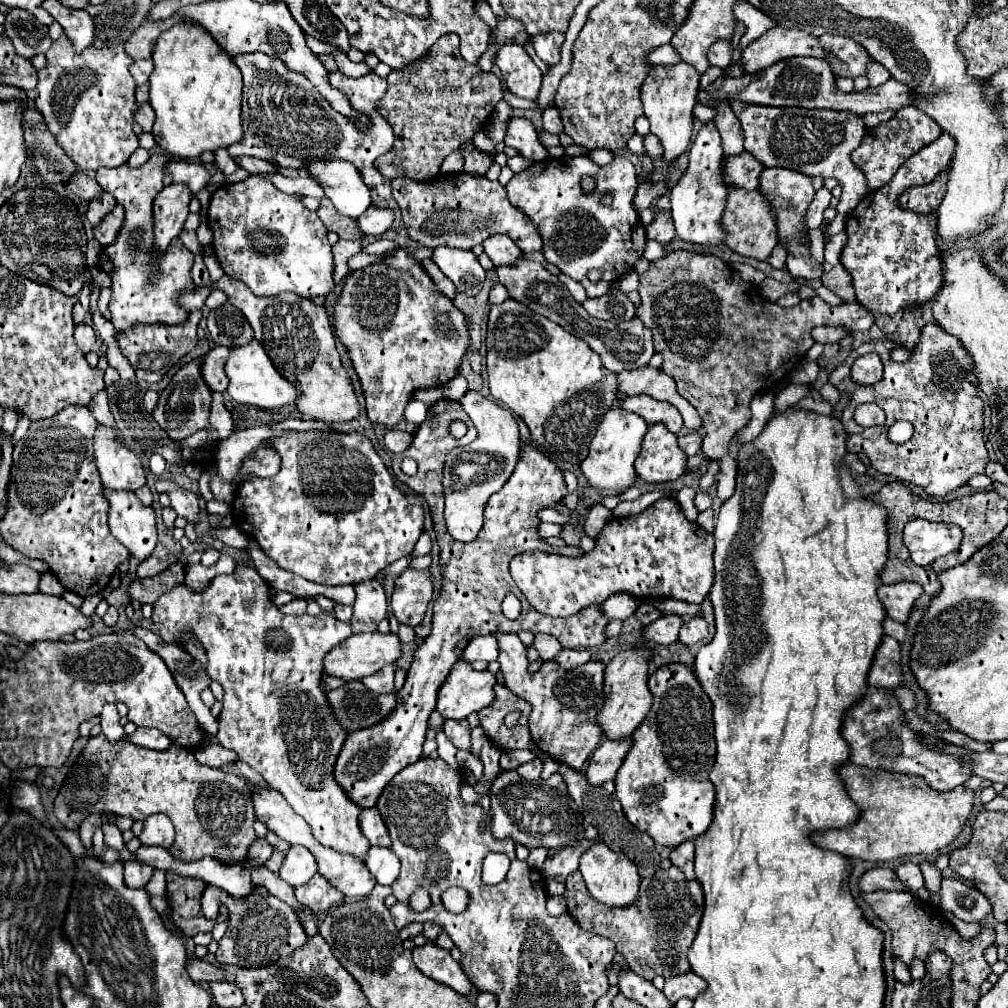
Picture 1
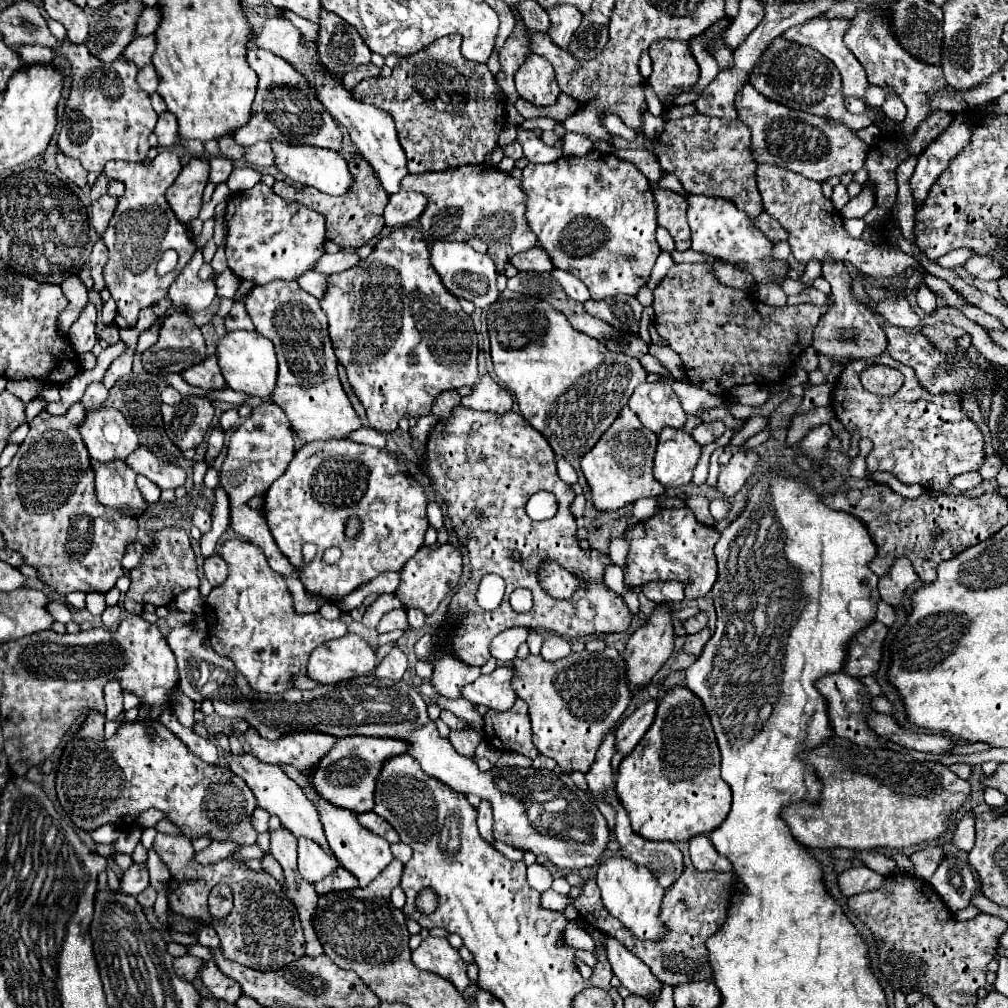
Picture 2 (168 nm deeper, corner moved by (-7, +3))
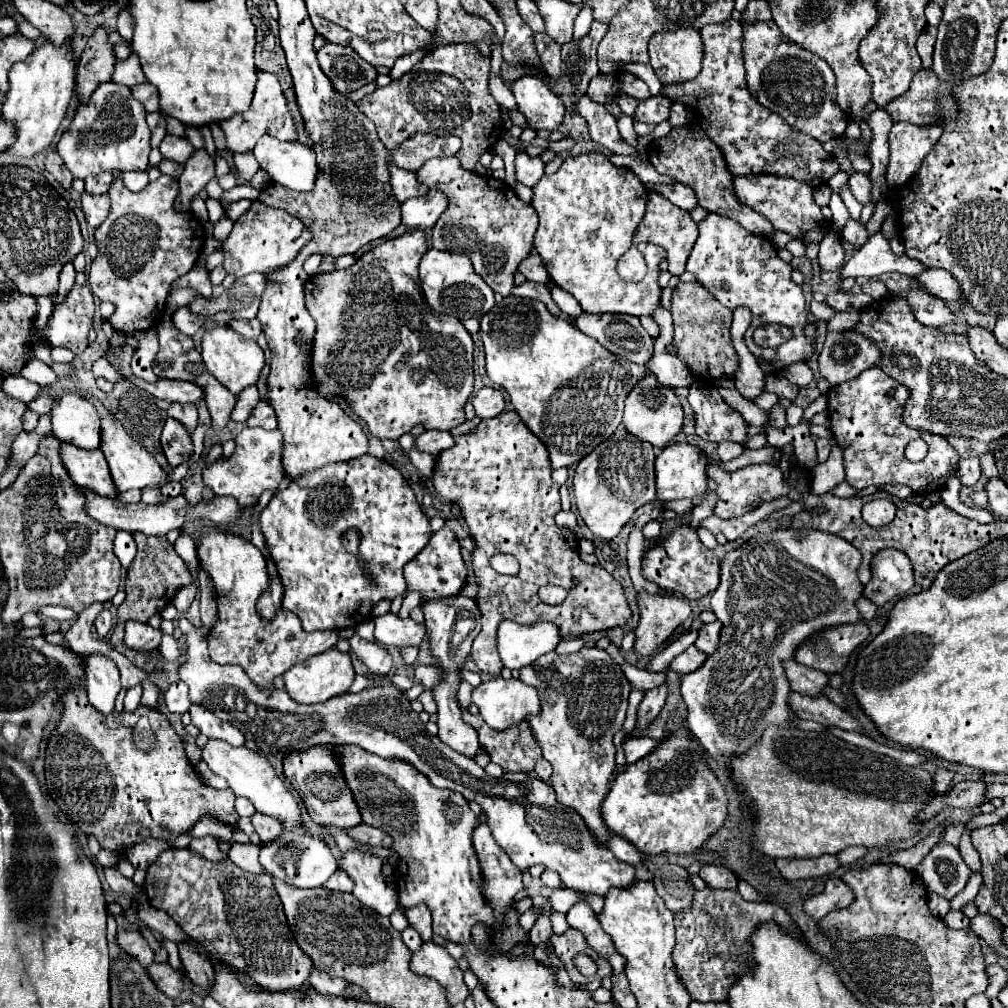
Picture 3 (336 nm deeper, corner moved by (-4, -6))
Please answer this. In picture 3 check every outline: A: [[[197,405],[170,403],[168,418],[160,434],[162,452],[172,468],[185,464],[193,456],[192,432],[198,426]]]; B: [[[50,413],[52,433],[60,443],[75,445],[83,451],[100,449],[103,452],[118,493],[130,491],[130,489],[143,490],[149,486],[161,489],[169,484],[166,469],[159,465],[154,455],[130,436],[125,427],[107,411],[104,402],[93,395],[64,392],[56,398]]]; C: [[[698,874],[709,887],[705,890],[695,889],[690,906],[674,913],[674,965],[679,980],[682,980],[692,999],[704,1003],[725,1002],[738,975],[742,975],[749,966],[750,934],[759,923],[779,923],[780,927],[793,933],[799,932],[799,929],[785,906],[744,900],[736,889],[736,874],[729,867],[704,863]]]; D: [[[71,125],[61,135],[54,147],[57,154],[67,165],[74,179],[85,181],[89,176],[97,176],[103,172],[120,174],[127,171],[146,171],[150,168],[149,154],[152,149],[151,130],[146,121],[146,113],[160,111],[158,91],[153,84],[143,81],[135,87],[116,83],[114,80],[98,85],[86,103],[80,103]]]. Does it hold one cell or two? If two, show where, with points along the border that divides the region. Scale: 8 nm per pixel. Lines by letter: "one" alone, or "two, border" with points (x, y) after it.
A: two, border (168, 417), (176, 419), (191, 433)
B: two, border (82, 396), (95, 407), (98, 413), (101, 426), (100, 448)
C: two, border (709, 887), (723, 889), (736, 889)
D: two, border (131, 88), (132, 95), (146, 112)

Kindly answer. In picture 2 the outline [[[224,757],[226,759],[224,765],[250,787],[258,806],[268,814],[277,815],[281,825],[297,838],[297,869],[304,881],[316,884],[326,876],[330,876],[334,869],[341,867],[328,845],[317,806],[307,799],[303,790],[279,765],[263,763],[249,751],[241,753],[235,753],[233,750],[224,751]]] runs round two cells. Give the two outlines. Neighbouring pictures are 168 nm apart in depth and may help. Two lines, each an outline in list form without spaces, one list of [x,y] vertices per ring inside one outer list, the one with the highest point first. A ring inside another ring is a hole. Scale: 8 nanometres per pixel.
[[[233,750],[224,751],[224,757],[226,759],[224,765],[228,766],[228,770],[235,776],[243,779],[247,787],[250,787],[258,806],[262,807],[268,814],[277,815],[280,818],[281,825],[292,832],[296,838],[310,838],[318,843],[330,856],[333,856],[325,837],[317,806],[314,806],[307,799],[303,790],[284,773],[279,765],[263,763],[262,760],[258,760],[253,752],[249,751],[241,753],[235,753]]]
[[[306,837],[297,838],[297,869],[304,881],[316,884],[338,867],[341,867],[338,859],[330,856],[318,843]]]

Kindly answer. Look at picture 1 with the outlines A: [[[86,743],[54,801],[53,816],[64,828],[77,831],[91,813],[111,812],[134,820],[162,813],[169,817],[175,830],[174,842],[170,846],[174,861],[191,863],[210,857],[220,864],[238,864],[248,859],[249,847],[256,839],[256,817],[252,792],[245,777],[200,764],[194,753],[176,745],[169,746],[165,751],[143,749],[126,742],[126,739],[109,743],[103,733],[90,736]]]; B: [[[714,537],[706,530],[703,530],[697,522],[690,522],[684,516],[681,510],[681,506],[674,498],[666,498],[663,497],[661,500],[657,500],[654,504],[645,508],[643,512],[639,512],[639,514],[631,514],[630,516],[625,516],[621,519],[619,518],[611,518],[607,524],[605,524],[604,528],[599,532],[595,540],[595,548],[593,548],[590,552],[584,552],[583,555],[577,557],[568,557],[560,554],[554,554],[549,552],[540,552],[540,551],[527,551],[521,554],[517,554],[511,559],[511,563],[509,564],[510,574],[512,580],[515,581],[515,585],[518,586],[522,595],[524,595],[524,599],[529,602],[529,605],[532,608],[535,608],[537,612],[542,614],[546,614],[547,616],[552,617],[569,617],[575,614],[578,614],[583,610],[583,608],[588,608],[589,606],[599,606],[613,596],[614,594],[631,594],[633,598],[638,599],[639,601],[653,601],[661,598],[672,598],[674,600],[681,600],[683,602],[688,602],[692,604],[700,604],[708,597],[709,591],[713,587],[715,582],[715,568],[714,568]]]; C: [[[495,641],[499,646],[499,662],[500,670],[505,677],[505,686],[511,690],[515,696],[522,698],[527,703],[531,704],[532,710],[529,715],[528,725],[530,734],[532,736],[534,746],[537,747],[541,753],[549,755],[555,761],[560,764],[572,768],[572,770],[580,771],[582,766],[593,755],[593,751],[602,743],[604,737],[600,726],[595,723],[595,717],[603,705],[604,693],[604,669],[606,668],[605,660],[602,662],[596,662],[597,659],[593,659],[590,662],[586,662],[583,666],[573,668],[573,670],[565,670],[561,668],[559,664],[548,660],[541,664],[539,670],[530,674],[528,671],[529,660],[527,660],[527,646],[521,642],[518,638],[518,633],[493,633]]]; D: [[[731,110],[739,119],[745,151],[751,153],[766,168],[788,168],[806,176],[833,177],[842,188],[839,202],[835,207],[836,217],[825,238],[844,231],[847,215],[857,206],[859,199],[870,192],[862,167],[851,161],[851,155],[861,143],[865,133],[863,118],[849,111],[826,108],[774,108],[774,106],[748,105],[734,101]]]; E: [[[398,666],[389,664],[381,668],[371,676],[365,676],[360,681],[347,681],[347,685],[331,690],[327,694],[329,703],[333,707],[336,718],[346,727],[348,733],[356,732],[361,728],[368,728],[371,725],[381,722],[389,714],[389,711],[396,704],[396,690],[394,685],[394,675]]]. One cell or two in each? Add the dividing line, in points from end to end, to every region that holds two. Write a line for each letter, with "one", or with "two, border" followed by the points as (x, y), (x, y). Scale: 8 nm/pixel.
A: one
B: one
C: one
D: one
E: two, border (359, 681), (371, 692), (377, 694), (395, 693)

